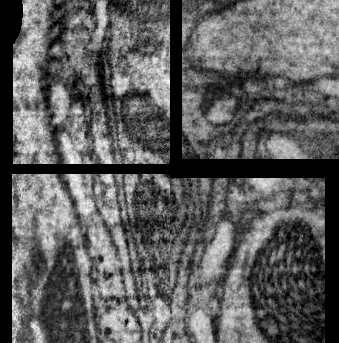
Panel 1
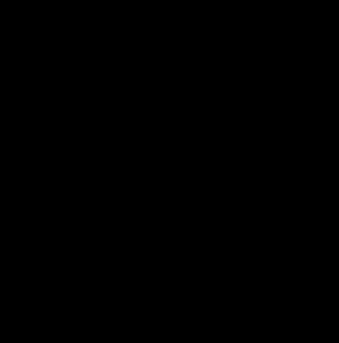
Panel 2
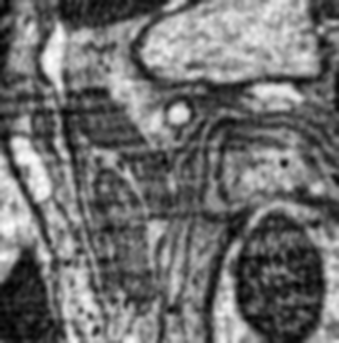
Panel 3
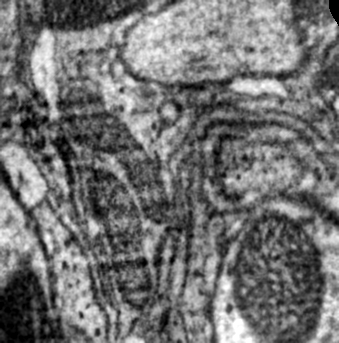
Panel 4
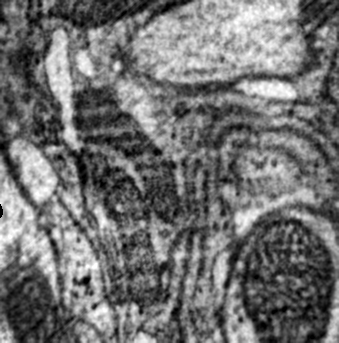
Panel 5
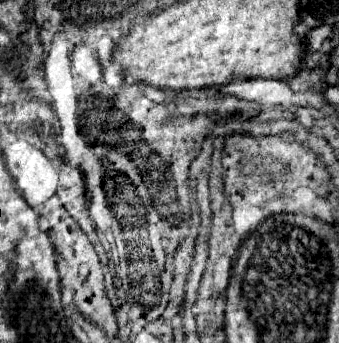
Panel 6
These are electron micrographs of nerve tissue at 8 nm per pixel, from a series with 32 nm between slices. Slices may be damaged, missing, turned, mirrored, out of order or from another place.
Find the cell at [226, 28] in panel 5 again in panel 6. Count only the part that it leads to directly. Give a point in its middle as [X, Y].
[248, 34]

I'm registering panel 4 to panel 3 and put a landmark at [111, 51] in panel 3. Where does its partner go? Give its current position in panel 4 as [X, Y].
[99, 52]

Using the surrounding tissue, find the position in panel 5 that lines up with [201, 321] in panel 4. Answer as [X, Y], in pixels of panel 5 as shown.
[209, 319]

